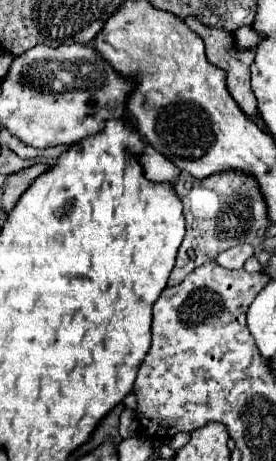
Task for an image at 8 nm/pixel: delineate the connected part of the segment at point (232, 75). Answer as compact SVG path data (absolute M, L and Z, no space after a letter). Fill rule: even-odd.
M189 16L187 20L187 26L197 32L203 42L205 42L205 52L207 52L207 58L211 64L223 68L227 72L227 88L229 88L229 94L235 98L235 102L239 104L239 108L247 114L247 116L255 116L257 114L257 100L255 100L255 94L251 90L251 84L249 84L249 66L255 58L255 50L239 50L235 48L235 36L233 32L229 30L215 30L211 26L203 26L199 20L195 20L195 16Z

